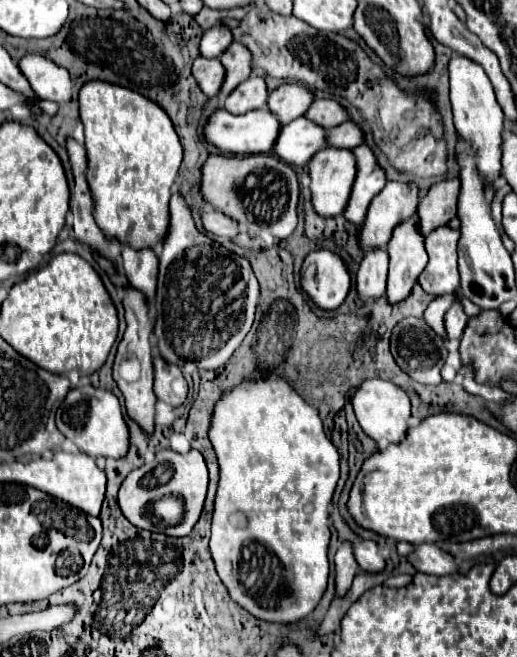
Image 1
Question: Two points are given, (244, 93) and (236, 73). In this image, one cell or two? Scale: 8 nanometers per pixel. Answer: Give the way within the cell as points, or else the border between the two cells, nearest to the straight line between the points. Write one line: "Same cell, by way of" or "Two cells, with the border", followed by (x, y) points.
Two cells, with the border (223, 103), (239, 84), (248, 80), (250, 75), (254, 73)

